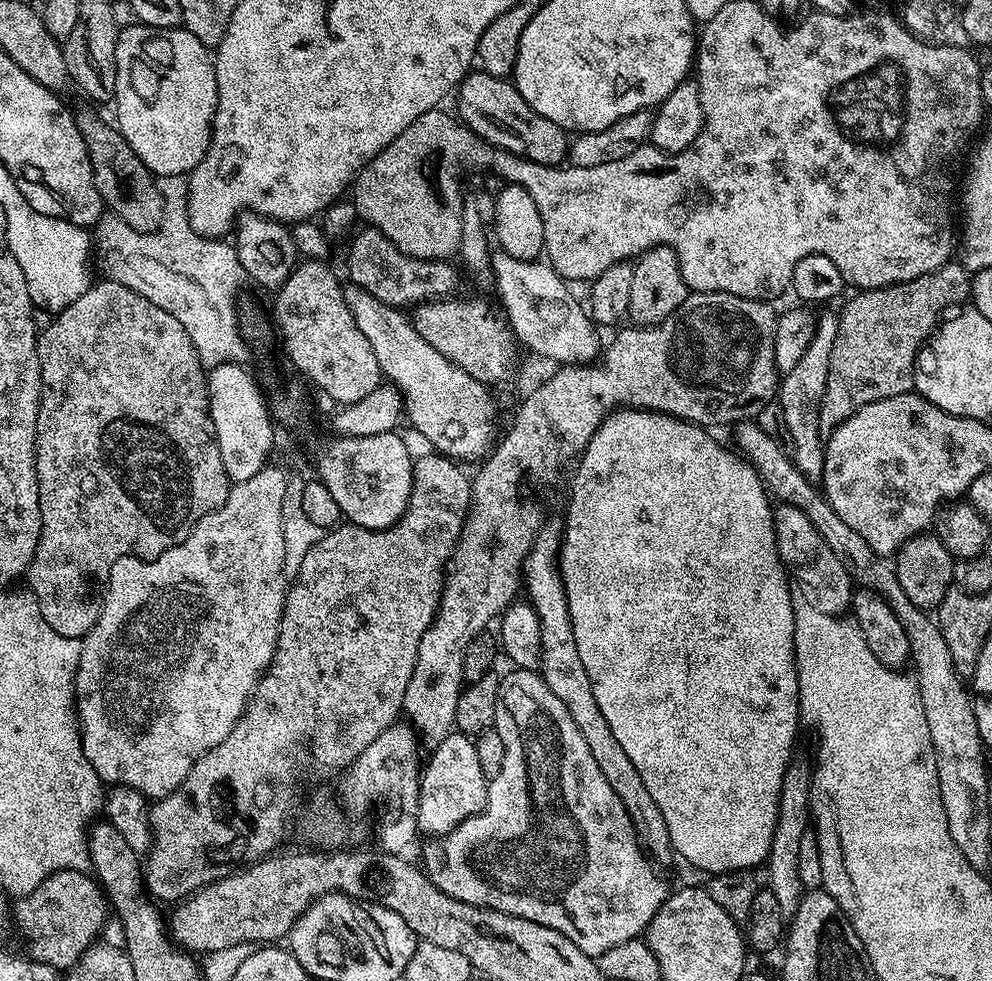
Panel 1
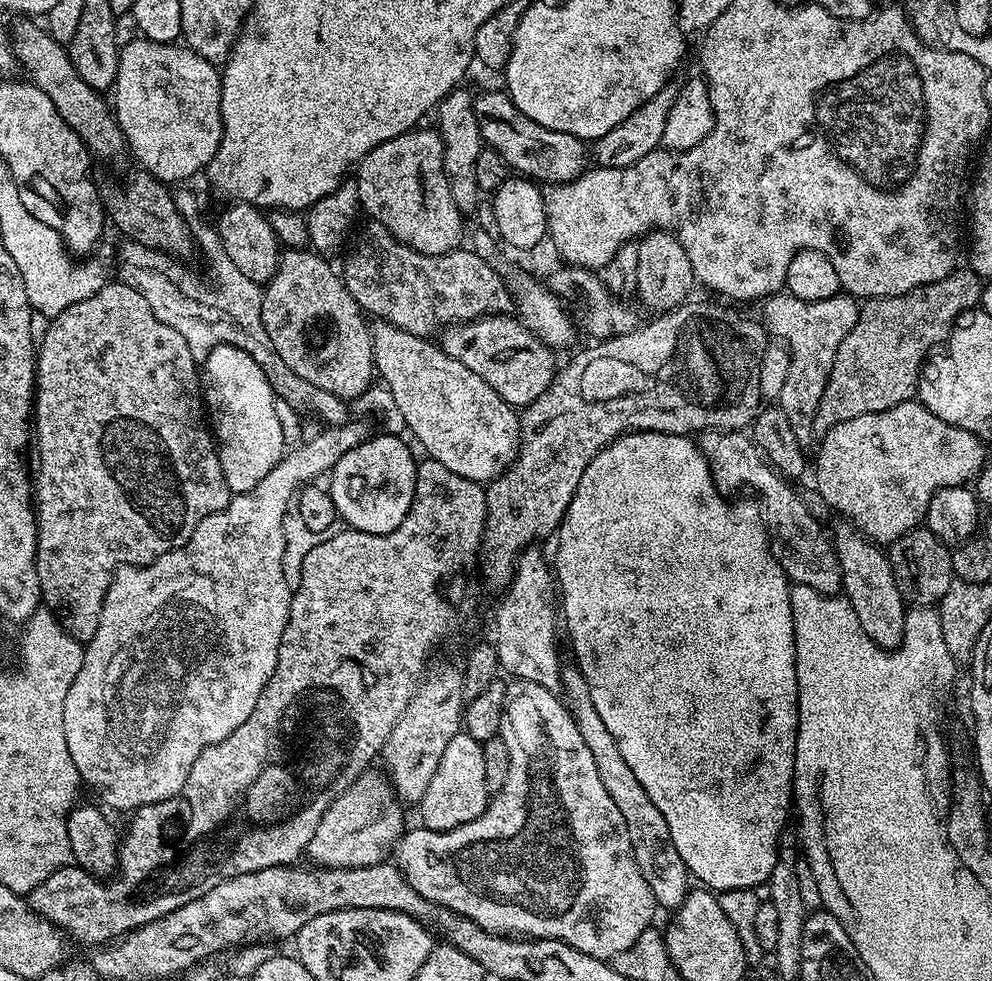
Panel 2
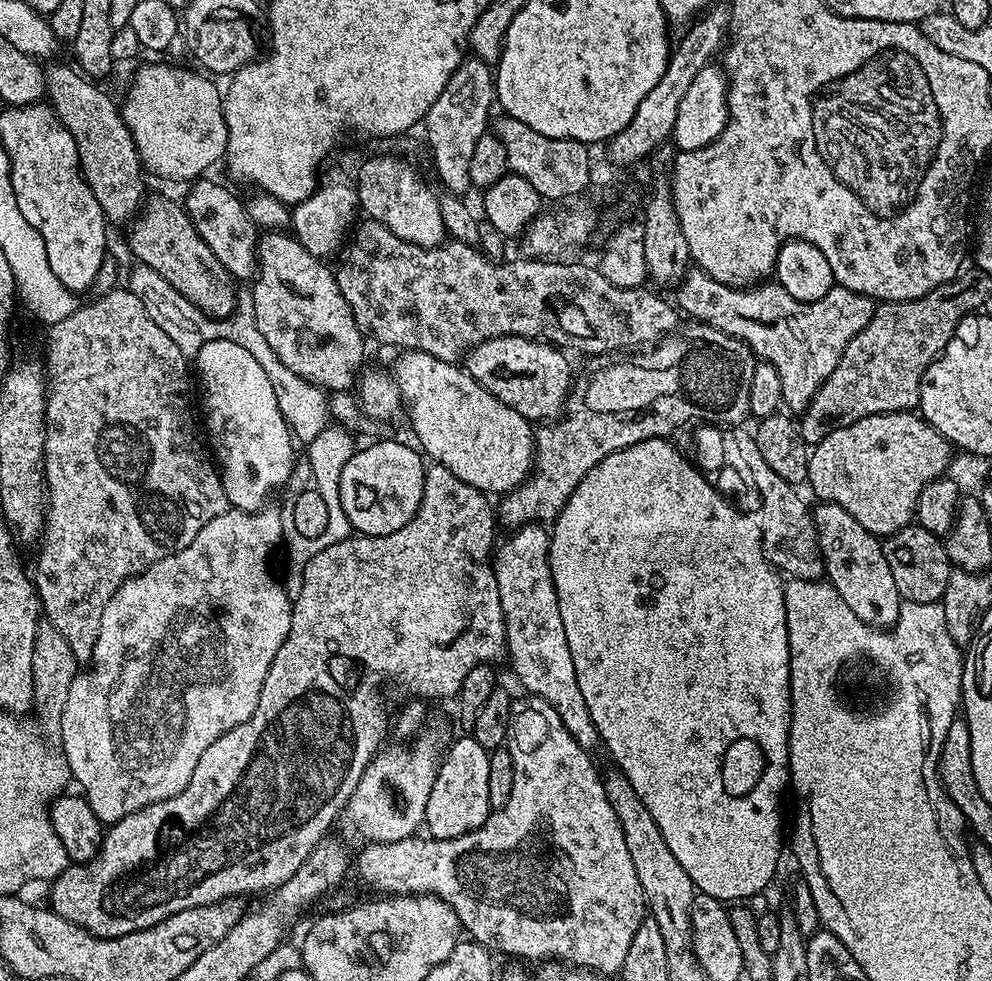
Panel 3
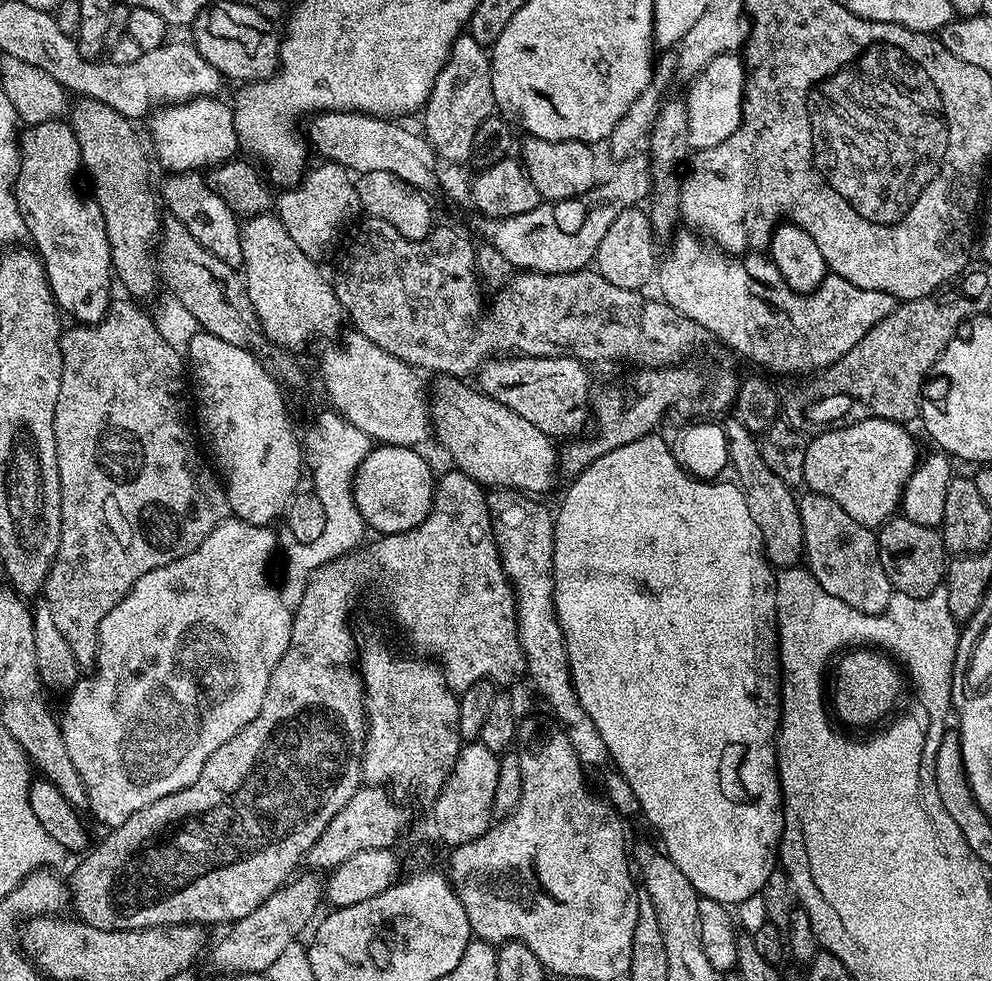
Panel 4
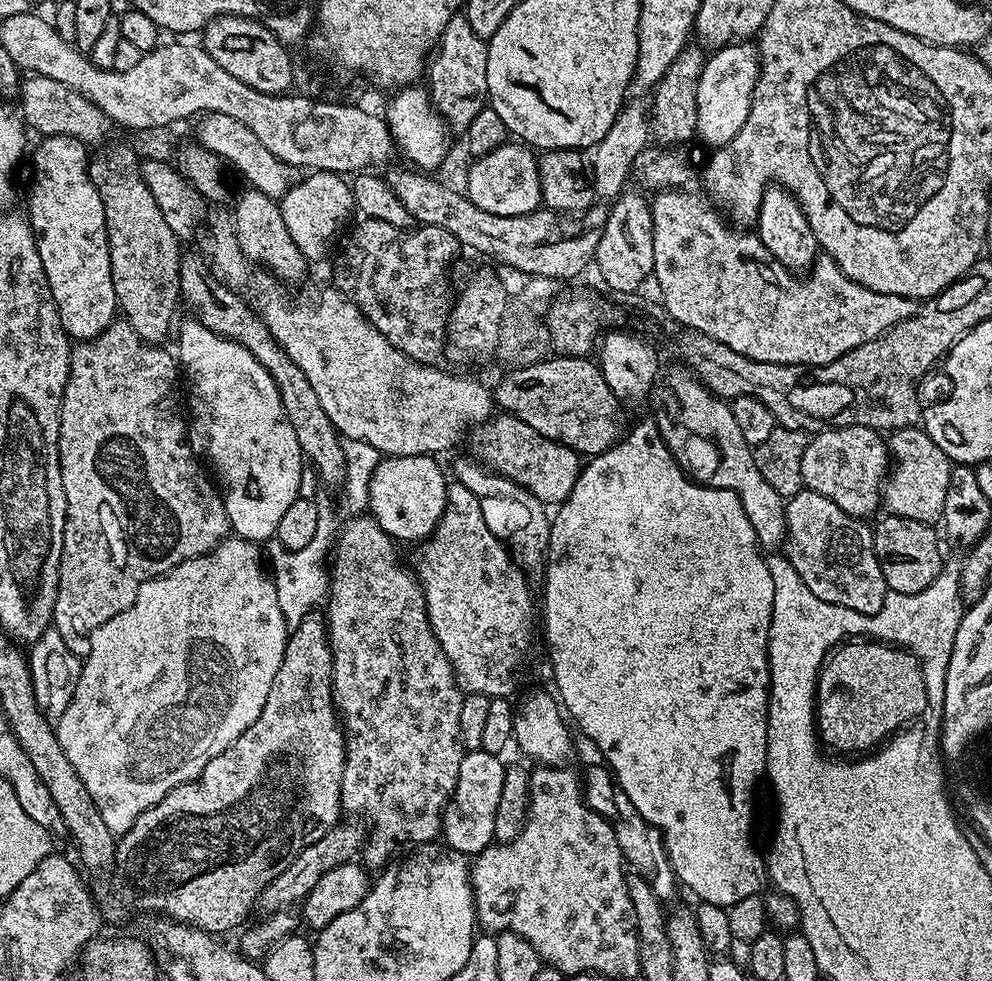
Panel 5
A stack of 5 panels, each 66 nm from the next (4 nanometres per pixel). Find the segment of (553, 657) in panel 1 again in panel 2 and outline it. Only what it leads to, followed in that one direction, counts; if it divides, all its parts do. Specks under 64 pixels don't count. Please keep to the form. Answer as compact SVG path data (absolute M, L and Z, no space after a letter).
M568 662L561 667L560 687L562 699L578 726L578 734L582 734L586 746L590 746L594 766L598 766L598 778L602 778L602 786L606 786L610 798L614 798L614 806L618 806L626 822L626 834L630 838L634 862L638 870L642 870L642 878L646 878L646 886L650 886L657 905L661 909L679 908L689 894L690 877L686 862L682 862L678 849L674 847L674 838L670 838L666 818L658 814L658 806L650 802L650 794L642 790L642 782L638 782L634 770L626 766L626 758L622 758L622 750L618 750L618 742L614 734L606 730L598 710L594 710L594 702L590 702L590 686L586 686L586 678L575 663Z

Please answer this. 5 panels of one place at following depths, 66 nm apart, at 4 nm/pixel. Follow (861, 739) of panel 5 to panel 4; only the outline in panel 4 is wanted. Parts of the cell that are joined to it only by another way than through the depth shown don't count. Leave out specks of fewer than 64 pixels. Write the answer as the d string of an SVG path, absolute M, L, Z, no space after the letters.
M871 646L853 647L851 650L845 651L835 661L834 671L830 676L831 711L841 725L849 724L849 726L844 725L849 729L875 729L881 722L889 719L887 716L891 714L892 707L900 700L900 691L904 688L904 680L906 681L906 676L901 665L891 655Z

